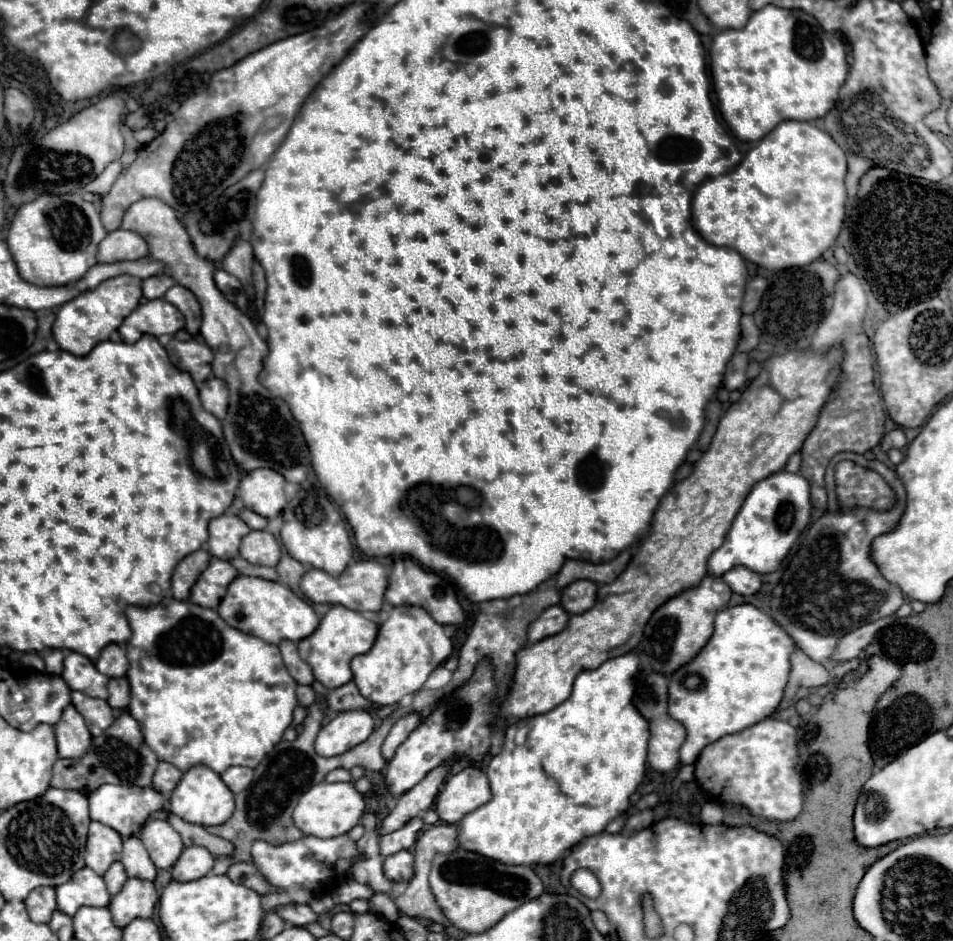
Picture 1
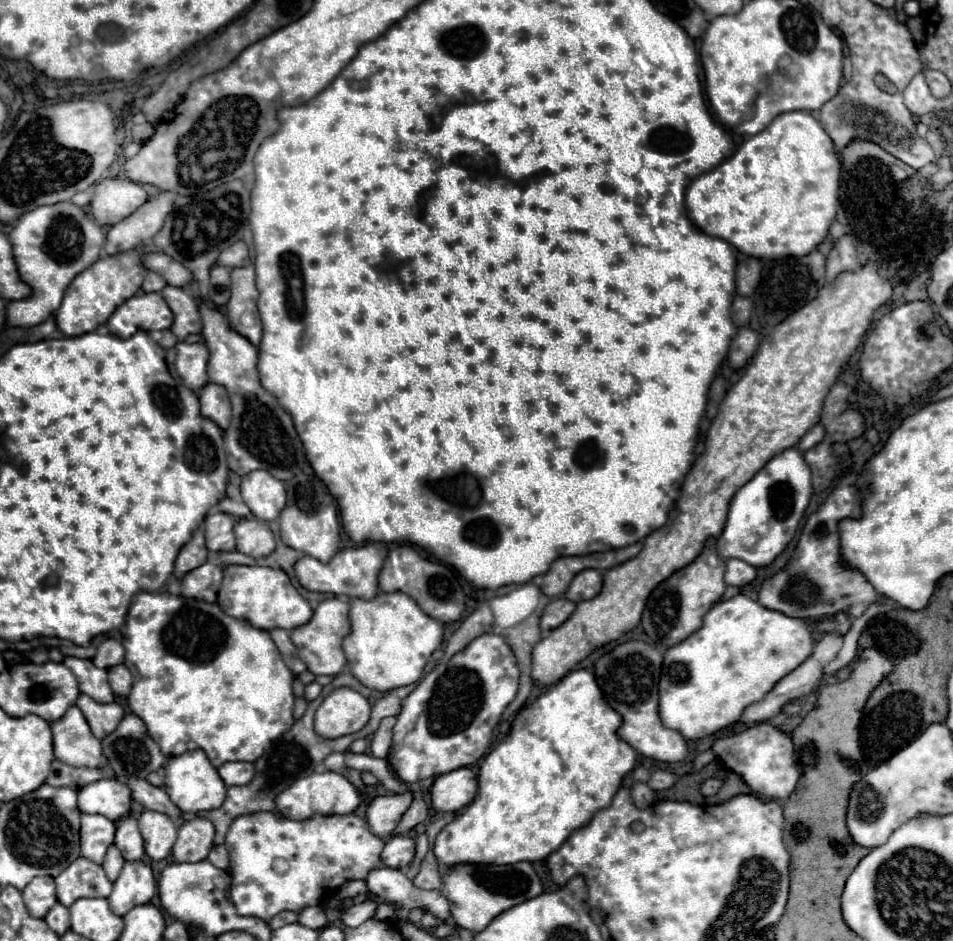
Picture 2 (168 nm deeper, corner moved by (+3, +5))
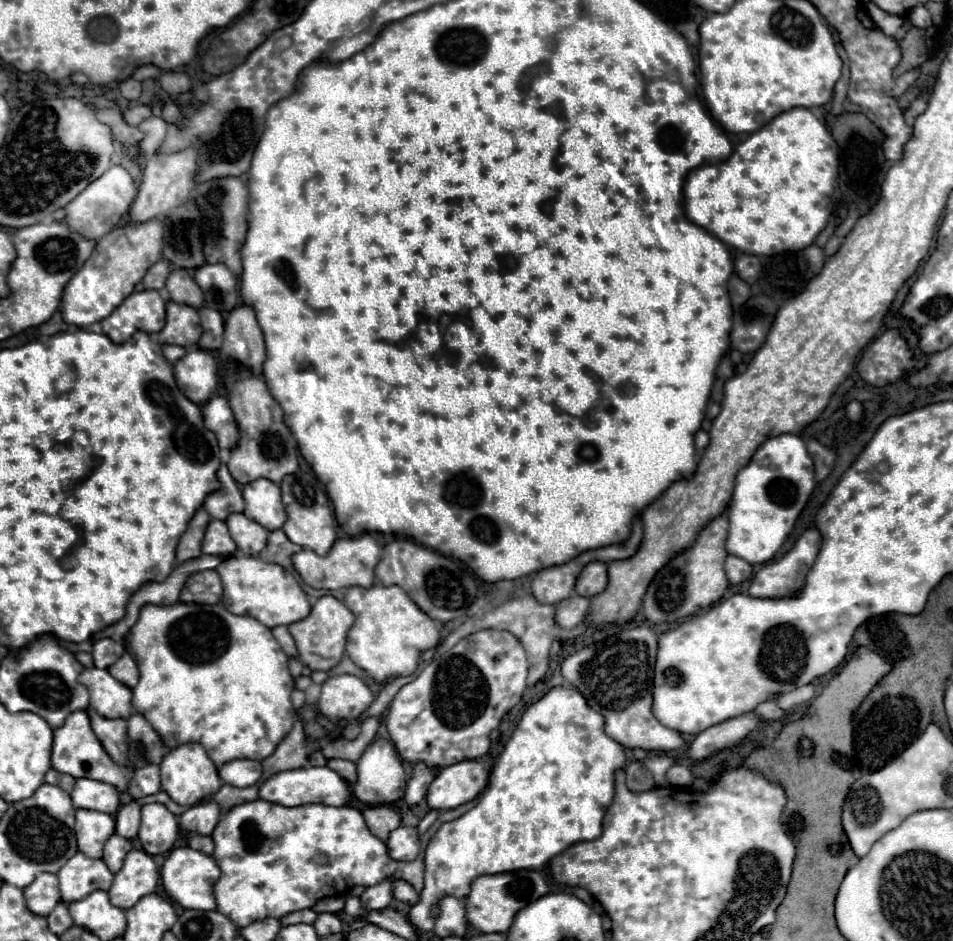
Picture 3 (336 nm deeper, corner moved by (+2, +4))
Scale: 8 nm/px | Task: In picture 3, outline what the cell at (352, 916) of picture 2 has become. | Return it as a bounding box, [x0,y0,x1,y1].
[360,879,392,911]

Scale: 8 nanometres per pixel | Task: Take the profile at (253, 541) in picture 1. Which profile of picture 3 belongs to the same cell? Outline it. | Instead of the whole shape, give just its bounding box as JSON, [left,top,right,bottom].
[226,513,268,557]

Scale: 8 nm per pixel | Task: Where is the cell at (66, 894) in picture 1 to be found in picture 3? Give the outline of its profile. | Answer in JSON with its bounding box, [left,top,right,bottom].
[58,853,114,903]

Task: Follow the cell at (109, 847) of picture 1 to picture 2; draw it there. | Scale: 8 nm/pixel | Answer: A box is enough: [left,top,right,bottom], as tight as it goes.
[81,814,115,864]

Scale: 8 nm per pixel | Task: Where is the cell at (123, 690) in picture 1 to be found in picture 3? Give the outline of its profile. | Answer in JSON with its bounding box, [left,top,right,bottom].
[108,653,138,689]

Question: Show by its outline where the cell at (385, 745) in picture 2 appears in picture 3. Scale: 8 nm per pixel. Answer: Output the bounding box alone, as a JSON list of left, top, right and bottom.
[354,737,406,805]

